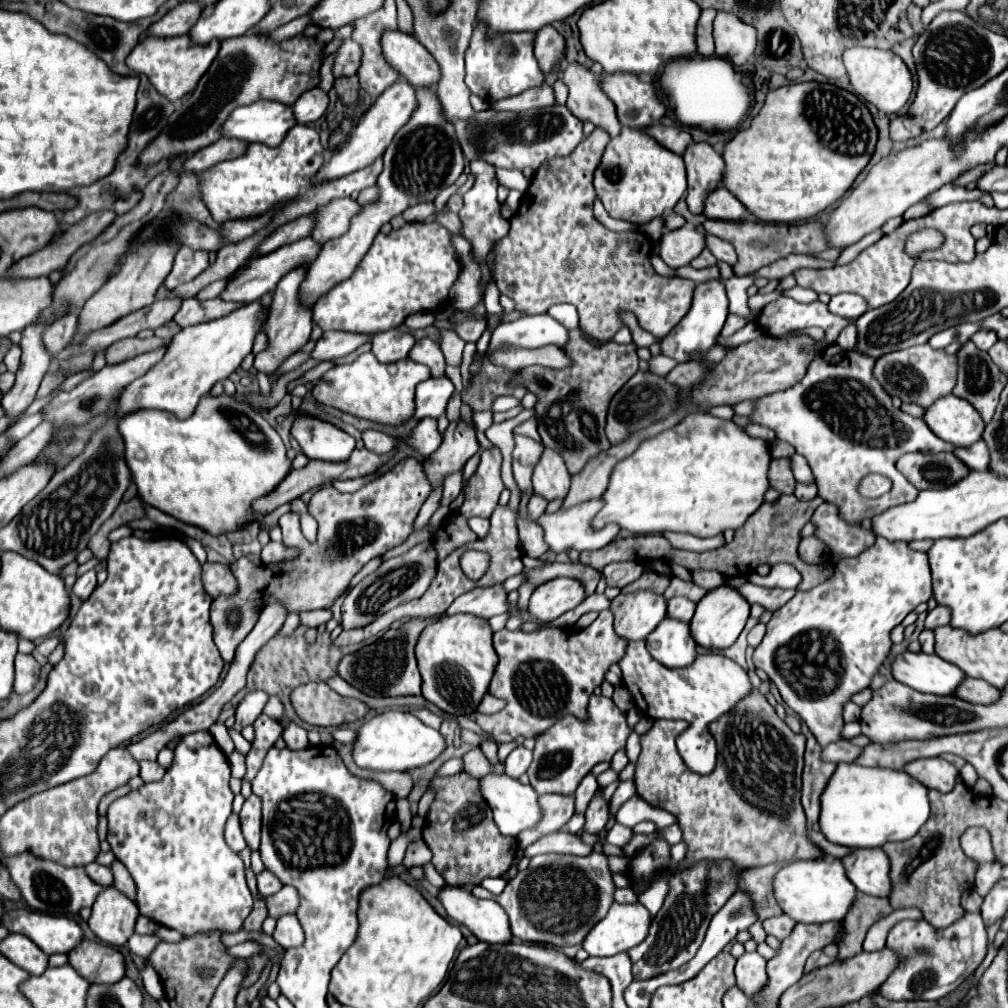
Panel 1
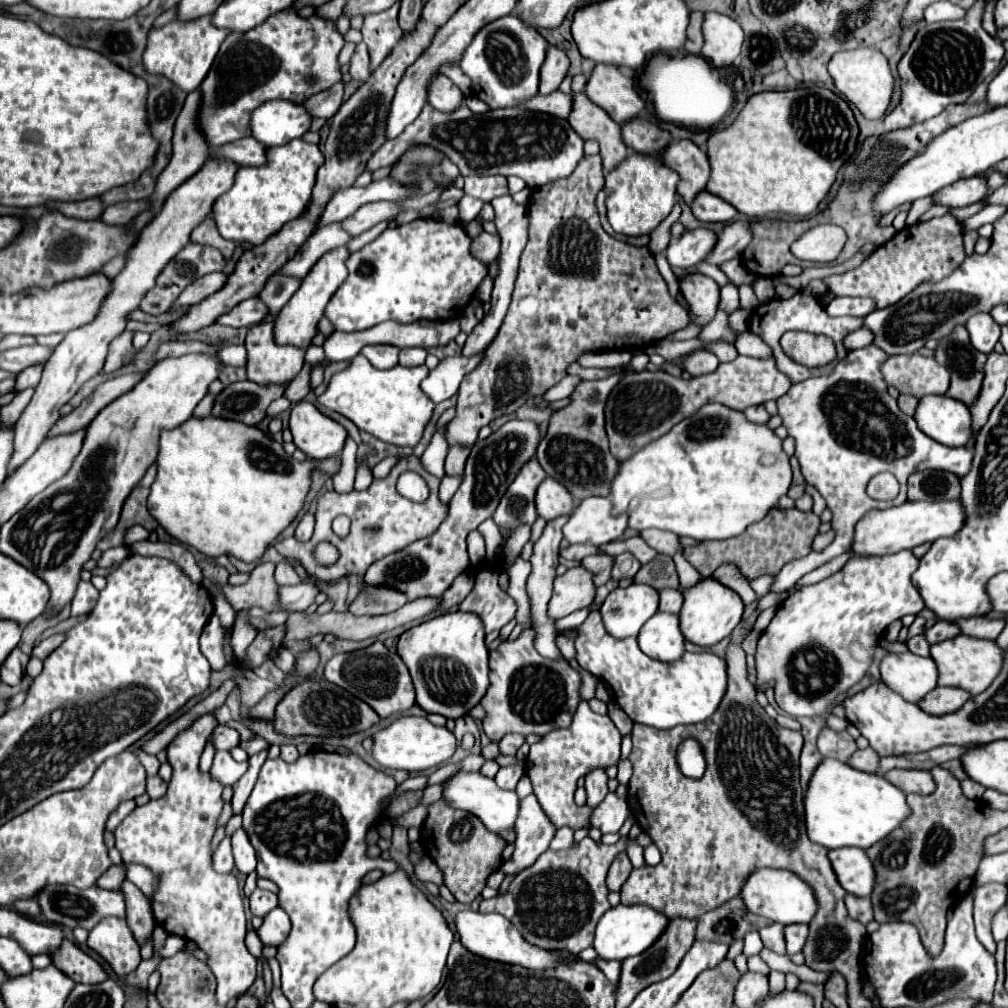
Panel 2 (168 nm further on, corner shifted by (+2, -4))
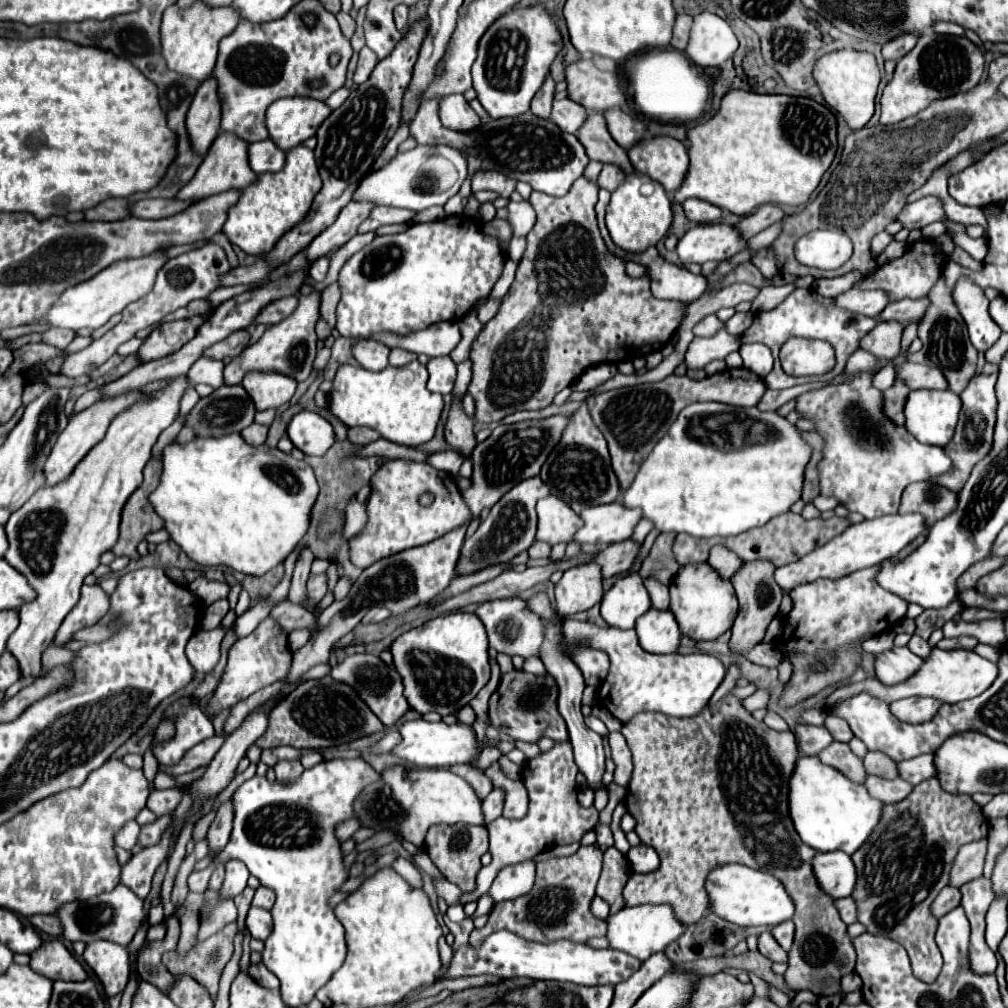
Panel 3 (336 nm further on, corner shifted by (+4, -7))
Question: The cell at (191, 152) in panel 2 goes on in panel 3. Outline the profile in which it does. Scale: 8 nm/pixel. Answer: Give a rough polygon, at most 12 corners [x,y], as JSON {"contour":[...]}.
{"contour":[[206,79],[190,105],[186,129],[204,155],[220,133],[216,79]]}

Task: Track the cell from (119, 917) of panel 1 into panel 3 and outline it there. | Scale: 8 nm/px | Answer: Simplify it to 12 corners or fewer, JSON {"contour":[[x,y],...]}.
{"contour":[[98,939],[82,957],[108,997],[130,979],[128,951]]}

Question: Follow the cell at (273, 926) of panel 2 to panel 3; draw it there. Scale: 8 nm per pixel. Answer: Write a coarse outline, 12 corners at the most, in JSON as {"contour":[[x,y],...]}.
{"contour":[[252,905],[246,929],[264,941],[272,931],[270,911]]}

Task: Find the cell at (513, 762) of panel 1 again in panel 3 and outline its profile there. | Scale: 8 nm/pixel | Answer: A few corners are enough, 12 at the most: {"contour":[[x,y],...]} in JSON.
{"contour":[[494,789],[484,801],[484,825],[502,815],[504,793]]}

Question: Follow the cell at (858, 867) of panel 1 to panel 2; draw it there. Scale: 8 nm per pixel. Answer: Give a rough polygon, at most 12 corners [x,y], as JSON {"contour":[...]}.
{"contour":[[862,848],[830,850],[840,886],[870,896],[876,872]]}

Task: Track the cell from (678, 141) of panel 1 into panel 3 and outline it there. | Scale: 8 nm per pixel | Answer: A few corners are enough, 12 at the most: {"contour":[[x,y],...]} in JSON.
{"contour":[[620,107],[604,111],[610,135],[630,149],[646,131],[640,119]]}

